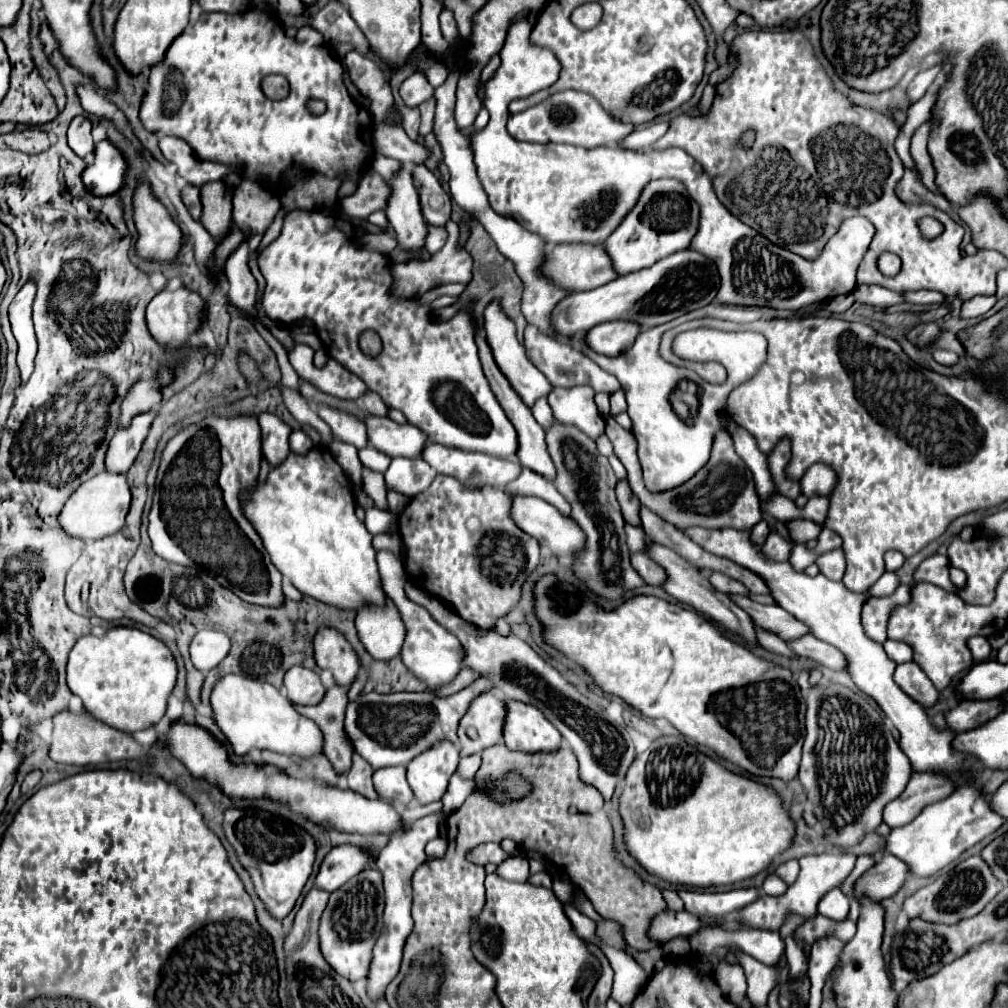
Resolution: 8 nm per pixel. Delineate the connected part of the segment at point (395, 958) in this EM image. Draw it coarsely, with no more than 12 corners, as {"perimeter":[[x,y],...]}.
{"perimeter":[[442,812],[394,834],[376,866],[384,878],[384,930],[366,992],[384,996],[412,932],[414,870],[438,836]]}

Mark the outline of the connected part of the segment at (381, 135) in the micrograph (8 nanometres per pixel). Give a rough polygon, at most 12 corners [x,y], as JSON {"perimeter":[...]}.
{"perimeter":[[402,126],[374,128],[374,150],[404,162],[424,162],[428,152]]}

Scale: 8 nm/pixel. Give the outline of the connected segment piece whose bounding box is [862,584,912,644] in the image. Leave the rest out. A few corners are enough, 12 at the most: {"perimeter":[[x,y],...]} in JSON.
{"perimeter":[[912,584],[892,596],[870,598],[862,606],[862,626],[868,638],[886,640],[890,610],[908,604]]}

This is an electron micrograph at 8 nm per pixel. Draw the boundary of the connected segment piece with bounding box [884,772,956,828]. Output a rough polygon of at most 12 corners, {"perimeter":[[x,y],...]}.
{"perimeter":[[912,774],[884,808],[890,828],[912,822],[924,806],[956,790],[948,774]]}

